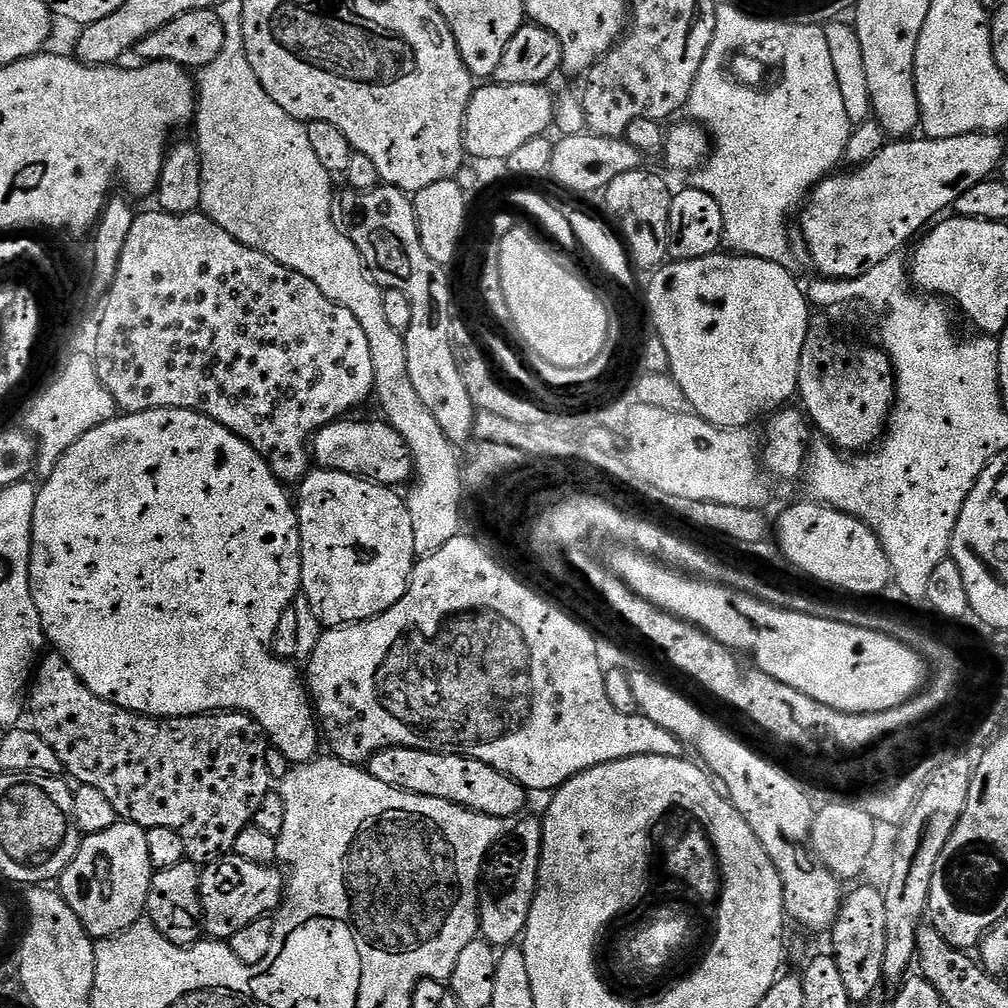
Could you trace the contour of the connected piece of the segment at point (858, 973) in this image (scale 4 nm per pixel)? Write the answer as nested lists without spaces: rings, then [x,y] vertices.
[[[856,888],[852,893],[843,897],[840,912],[836,915],[836,922],[830,929],[832,936],[831,955],[835,957],[838,970],[841,971],[845,982],[846,993],[852,1002],[868,1000],[876,992],[876,987],[884,980],[882,970],[882,957],[886,954],[886,906],[884,905],[884,893],[877,888]]]

